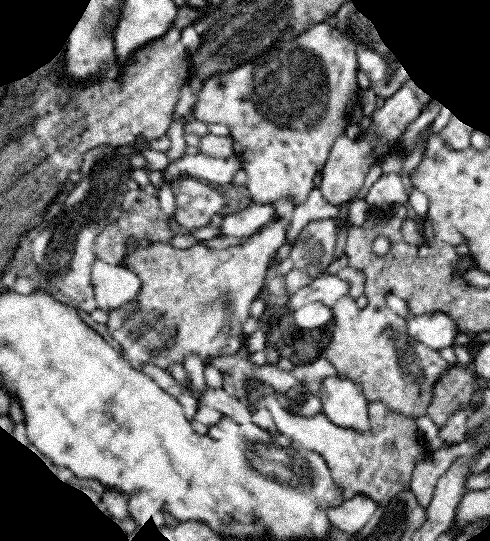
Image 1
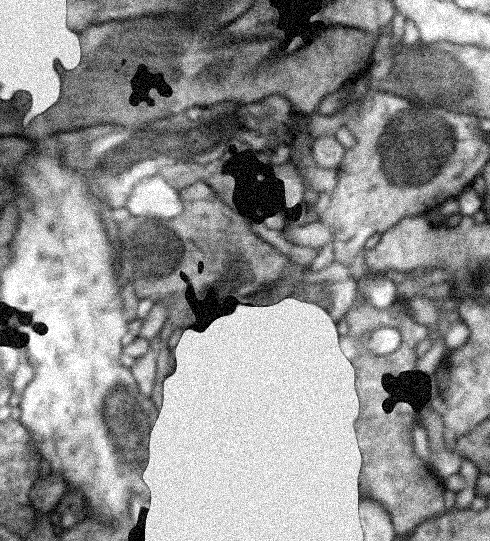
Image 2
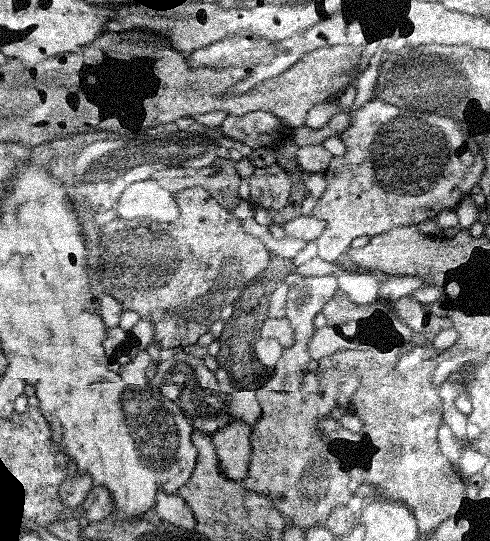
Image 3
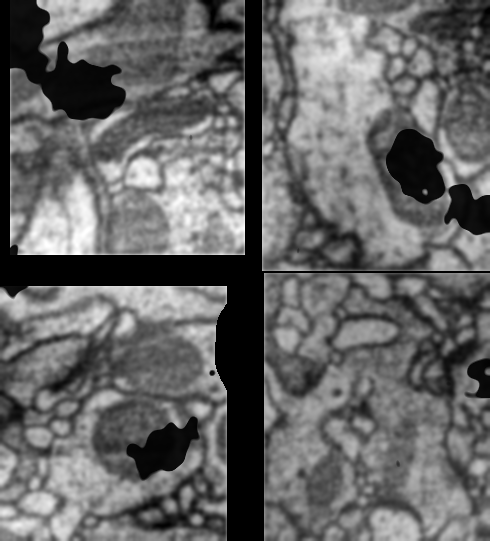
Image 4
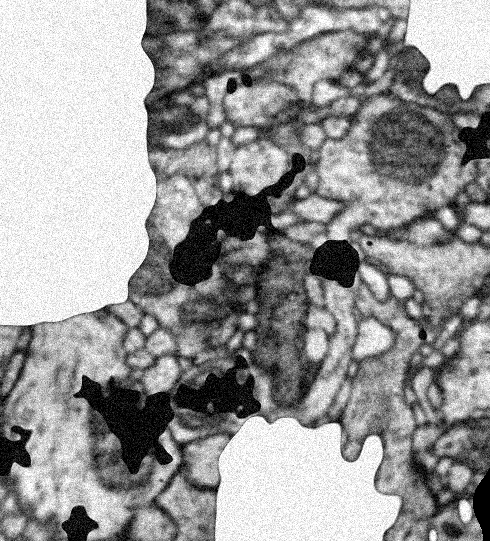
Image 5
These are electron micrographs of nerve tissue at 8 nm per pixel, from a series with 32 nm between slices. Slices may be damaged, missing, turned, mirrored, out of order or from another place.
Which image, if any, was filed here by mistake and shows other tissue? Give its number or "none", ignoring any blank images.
none

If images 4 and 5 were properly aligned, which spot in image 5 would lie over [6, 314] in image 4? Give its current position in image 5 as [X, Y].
[286, 0]

